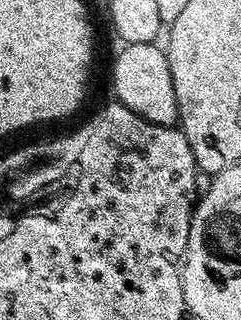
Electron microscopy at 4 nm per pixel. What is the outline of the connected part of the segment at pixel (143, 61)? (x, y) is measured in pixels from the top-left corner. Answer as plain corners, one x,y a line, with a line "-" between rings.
156,43
151,44
125,44
122,52
118,54
117,61
113,64
113,92
116,99
123,106
135,110
147,122
155,122
159,126
174,127
178,123
177,99
175,98
175,86
171,82
171,66
168,55
164,51
157,49

